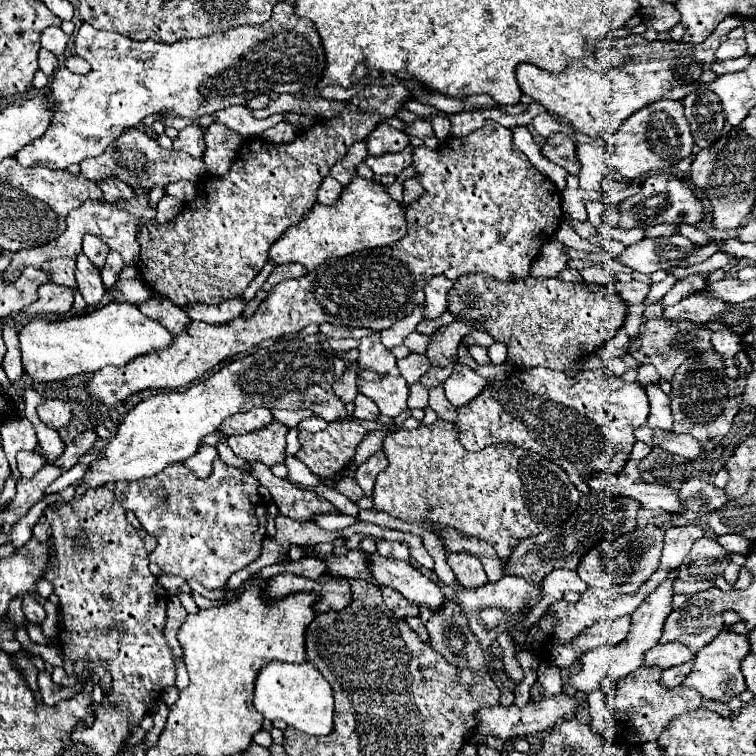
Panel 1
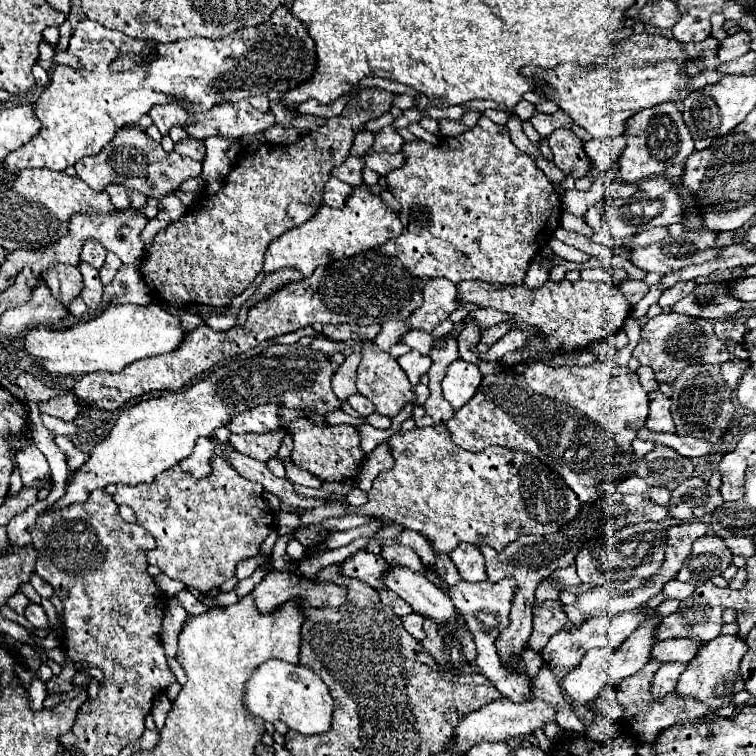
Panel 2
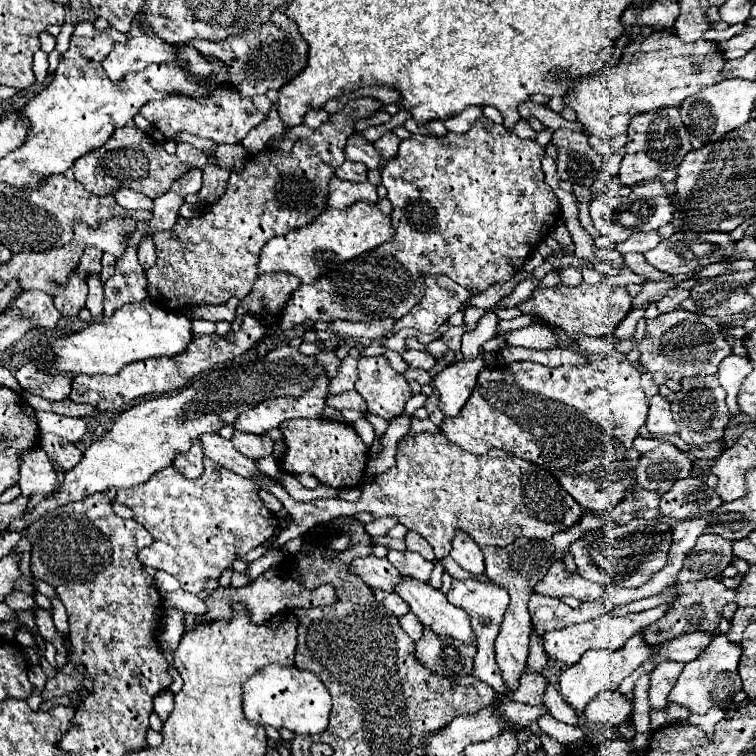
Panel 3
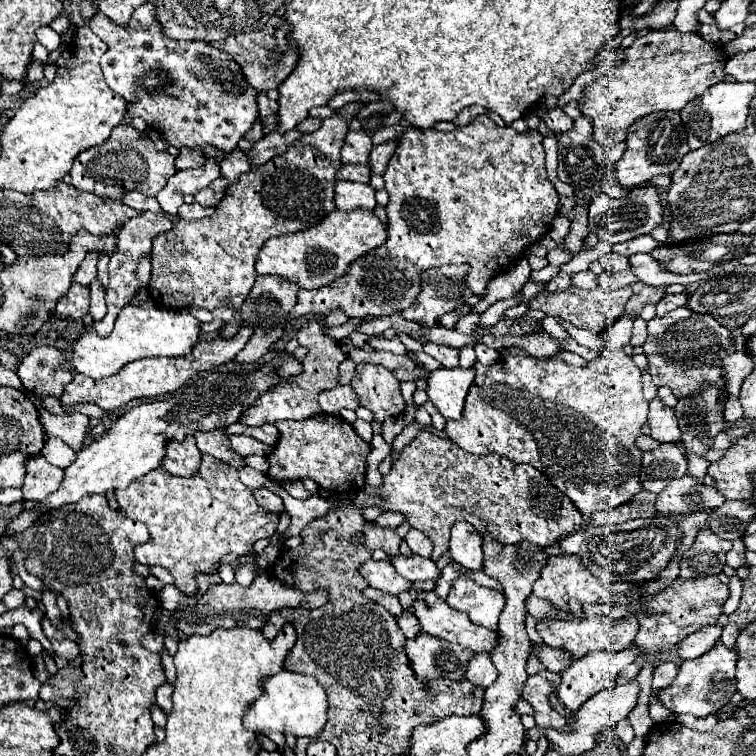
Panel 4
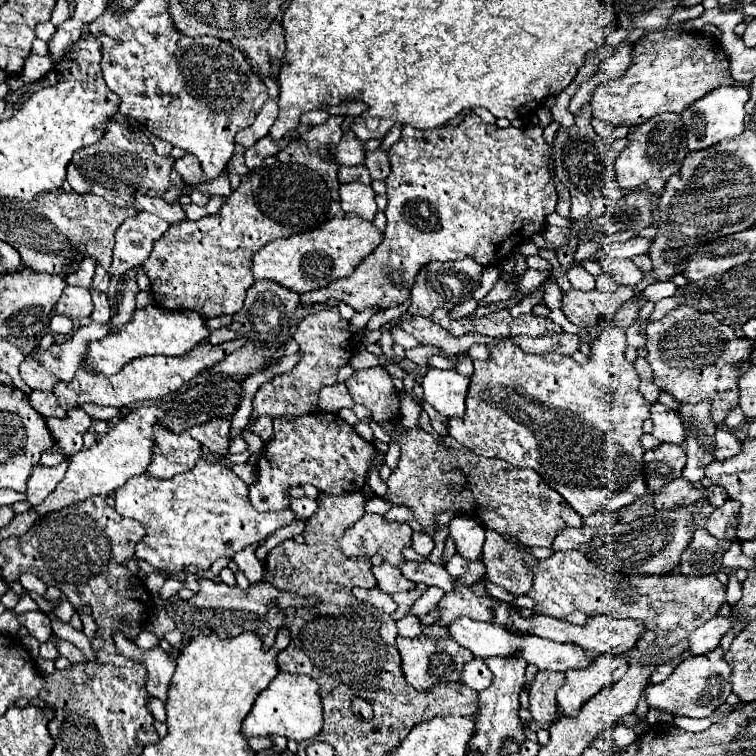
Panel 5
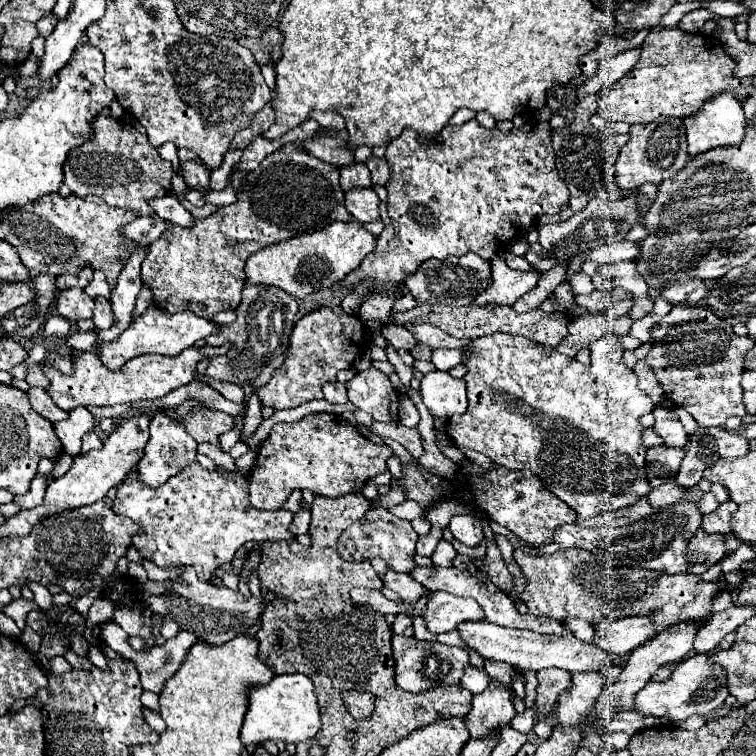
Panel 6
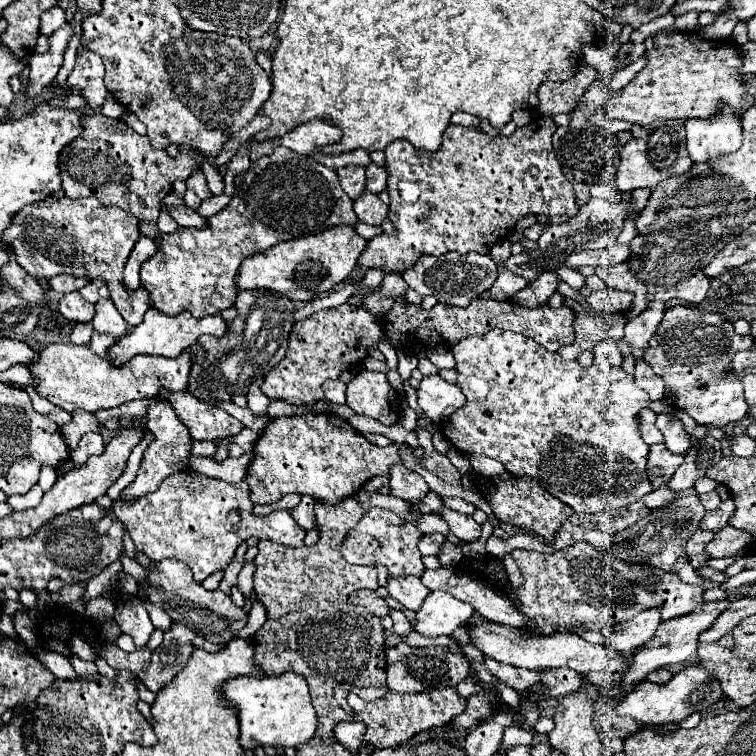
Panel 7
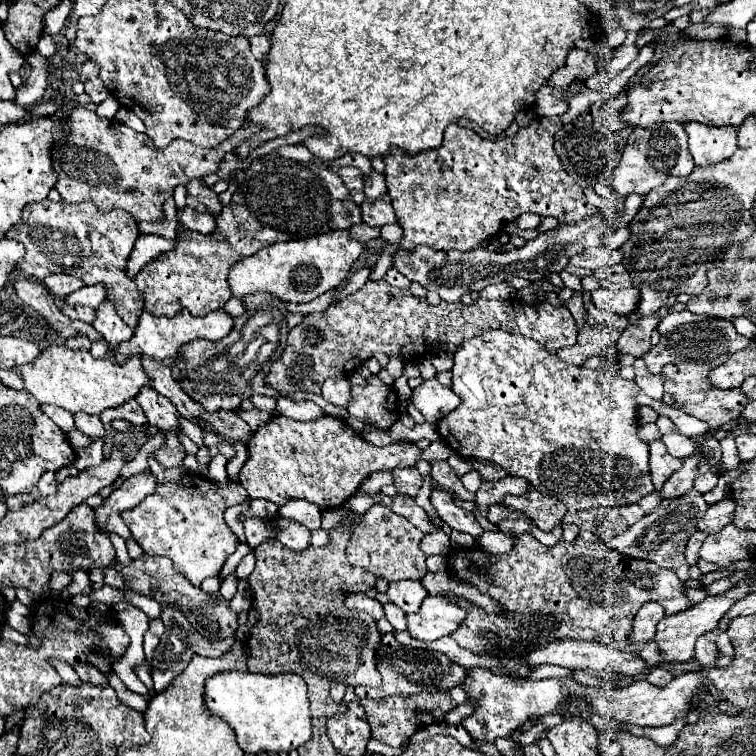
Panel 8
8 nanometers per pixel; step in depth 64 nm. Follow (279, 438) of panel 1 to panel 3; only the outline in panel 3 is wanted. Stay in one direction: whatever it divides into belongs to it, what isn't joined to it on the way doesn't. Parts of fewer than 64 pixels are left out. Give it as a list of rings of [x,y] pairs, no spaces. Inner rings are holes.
[[[234,432],[232,434],[232,444],[234,448],[252,458],[252,460],[258,460],[258,458],[264,458],[264,456],[270,456],[272,454],[272,448],[274,448],[274,442],[270,438],[262,438],[258,434],[248,434],[248,432]]]

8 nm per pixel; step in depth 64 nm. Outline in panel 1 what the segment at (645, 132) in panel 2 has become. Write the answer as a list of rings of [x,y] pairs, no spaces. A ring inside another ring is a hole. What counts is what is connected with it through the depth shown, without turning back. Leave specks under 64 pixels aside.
[[[658,100],[656,104],[650,104],[648,108],[642,108],[624,120],[616,134],[604,134],[602,138],[608,144],[610,166],[616,168],[626,180],[668,170],[672,164],[690,156],[694,148],[694,140],[678,100]]]

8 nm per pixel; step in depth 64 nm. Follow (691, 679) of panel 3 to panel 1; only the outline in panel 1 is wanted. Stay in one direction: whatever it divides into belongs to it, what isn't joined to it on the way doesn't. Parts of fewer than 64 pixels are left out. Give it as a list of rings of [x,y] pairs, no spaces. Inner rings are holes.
[[[722,630],[720,636],[716,636],[694,656],[692,672],[682,680],[682,686],[698,690],[706,700],[716,700],[724,704],[730,702],[734,696],[746,690],[744,676],[740,672],[740,662],[748,656],[748,652],[750,652],[750,644],[744,634],[732,634],[728,630]]]

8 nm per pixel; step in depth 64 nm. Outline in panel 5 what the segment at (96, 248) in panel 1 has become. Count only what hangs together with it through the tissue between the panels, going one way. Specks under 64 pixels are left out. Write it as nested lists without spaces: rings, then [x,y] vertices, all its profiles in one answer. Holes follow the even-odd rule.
[[[84,258],[84,262],[80,264],[80,268],[74,274],[66,276],[64,282],[68,286],[84,286],[84,288],[90,288],[90,282],[92,282],[92,276],[94,276],[94,268],[96,268],[94,260],[92,258]]]

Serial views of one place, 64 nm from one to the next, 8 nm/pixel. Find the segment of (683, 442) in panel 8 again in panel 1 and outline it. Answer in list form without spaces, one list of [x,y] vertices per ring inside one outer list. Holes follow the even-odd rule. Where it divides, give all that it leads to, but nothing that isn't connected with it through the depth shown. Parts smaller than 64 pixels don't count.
[[[658,384],[646,386],[646,394],[650,400],[650,416],[648,426],[650,428],[662,428],[672,430],[672,414],[670,414],[670,396],[660,390]]]

